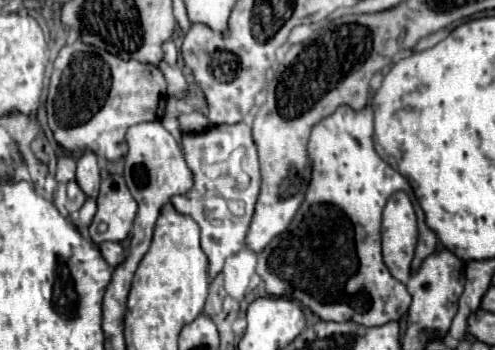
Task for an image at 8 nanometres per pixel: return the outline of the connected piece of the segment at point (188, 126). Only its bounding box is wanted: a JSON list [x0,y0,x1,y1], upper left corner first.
[179,112,209,132]

